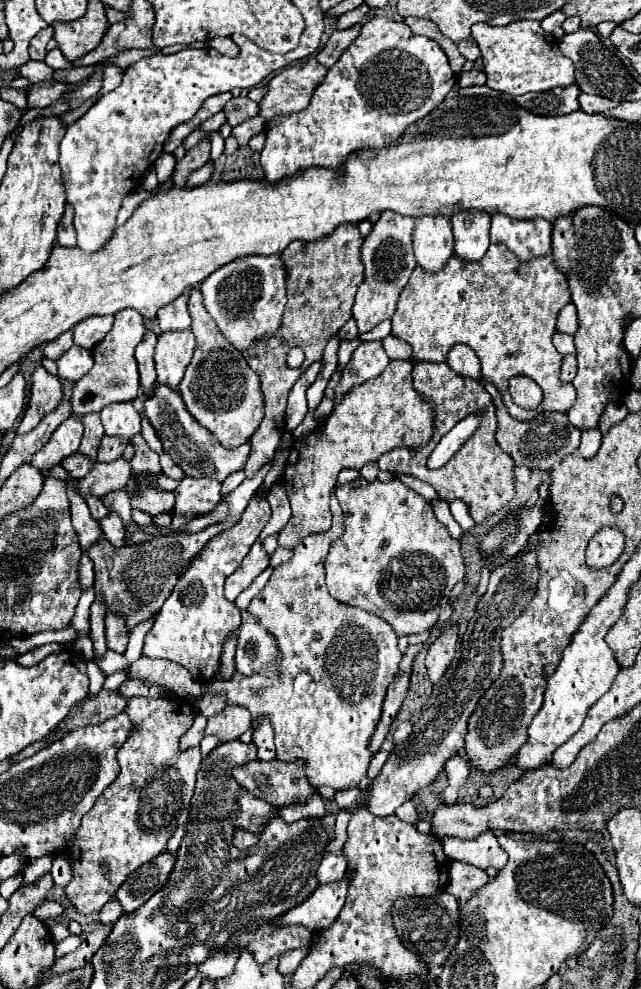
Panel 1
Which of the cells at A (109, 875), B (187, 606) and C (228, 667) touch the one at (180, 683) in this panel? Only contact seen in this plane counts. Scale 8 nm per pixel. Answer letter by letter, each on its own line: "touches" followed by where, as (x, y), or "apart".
A: touches (181, 698)
B: touches (178, 663)
C: apart

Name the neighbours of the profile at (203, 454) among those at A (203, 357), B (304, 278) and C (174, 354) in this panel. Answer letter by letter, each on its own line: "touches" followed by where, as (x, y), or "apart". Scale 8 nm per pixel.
A: touches (204, 426)
B: touches (248, 454)
C: touches (166, 385)

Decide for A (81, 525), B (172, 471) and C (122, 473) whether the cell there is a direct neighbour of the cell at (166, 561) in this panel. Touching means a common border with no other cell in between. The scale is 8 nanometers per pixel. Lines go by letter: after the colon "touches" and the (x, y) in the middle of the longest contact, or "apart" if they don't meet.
A: touches (95, 545)
B: apart
C: apart

